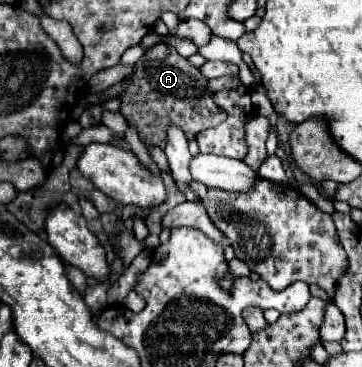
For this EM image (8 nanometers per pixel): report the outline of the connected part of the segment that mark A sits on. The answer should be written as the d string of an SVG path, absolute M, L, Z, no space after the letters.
M157 43L135 63L131 83L121 95L121 113L147 147L165 149L165 129L169 125L179 125L191 141L201 131L225 121L225 111L213 103L213 91L207 89L207 83L209 79L201 75L199 67L191 65L173 47Z

